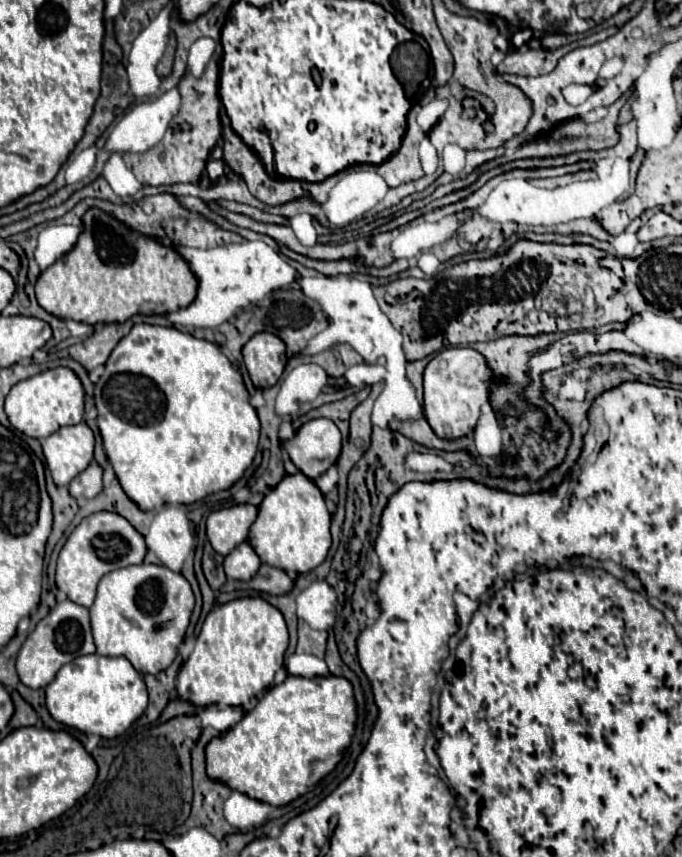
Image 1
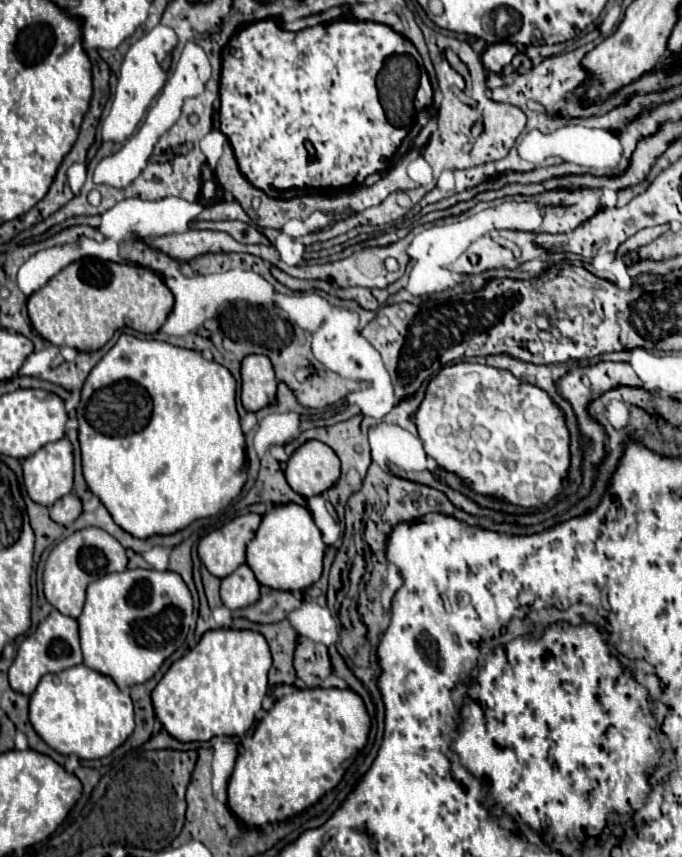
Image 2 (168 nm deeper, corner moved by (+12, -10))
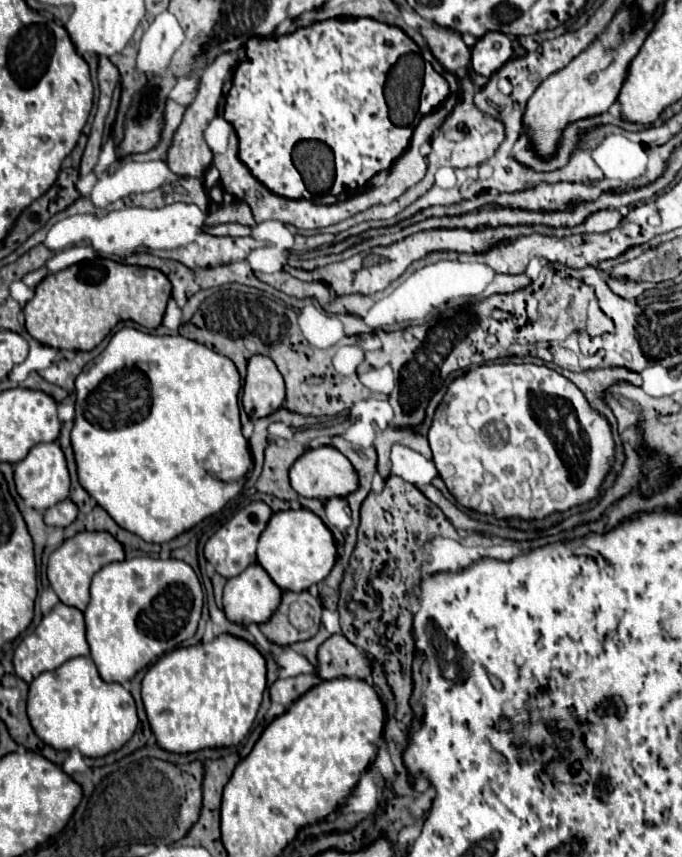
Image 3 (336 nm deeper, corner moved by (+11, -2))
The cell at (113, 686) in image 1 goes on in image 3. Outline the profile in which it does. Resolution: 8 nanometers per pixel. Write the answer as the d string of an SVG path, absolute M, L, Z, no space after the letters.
M73 657L65 661L61 667L35 677L29 685L27 715L35 733L47 745L55 749L79 749L85 757L103 757L111 751L121 749L131 739L137 727L137 711L131 693L123 689L119 683L105 683L89 657Z

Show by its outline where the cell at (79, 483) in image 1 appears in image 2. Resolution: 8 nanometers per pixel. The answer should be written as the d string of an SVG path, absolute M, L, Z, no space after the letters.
M70 493L50 509L50 519L58 525L70 525L74 519L78 519L80 513L82 513L82 503L74 493Z

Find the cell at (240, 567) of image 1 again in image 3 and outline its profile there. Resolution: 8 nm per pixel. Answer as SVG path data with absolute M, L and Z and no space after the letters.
M259 563L231 577L223 593L225 615L235 623L263 623L281 601L281 589L271 581Z

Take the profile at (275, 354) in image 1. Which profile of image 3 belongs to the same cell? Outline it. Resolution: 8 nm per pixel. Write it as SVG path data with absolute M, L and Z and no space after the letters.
M253 355L247 365L247 377L243 385L243 409L249 417L265 417L277 411L285 401L283 377L273 363L273 359L265 355Z

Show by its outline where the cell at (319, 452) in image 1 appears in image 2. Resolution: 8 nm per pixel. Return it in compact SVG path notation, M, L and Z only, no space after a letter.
M320 441L304 443L286 463L288 485L302 497L314 497L338 483L340 459Z

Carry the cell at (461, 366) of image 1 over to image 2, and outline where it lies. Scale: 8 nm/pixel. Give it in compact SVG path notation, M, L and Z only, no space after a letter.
M468 361L446 365L428 383L426 397L416 413L416 427L426 455L432 457L440 469L456 473L462 483L478 495L502 499L524 509L542 509L568 485L570 431L566 427L564 411L544 389L524 383L510 371Z

